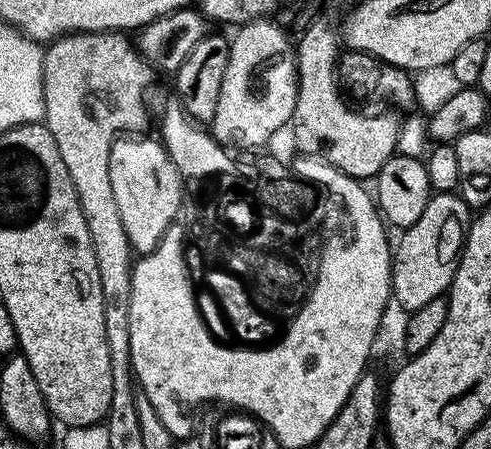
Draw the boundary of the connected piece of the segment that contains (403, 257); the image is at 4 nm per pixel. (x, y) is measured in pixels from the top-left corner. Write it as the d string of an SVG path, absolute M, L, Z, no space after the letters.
M457 192L432 193L425 212L417 224L406 227L393 246L391 260L391 292L401 307L408 312L429 304L429 300L444 297L450 291L459 256L463 253L463 242L467 239L467 227L473 221L473 210Z

